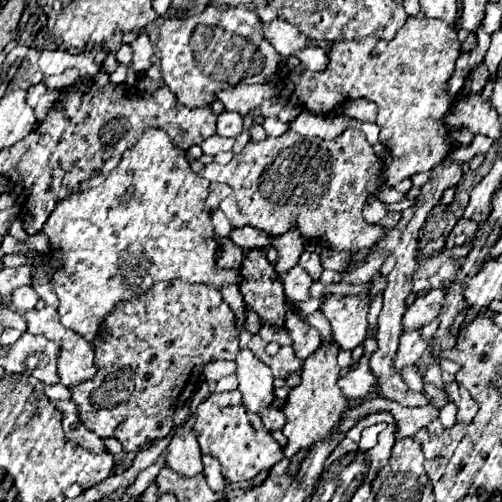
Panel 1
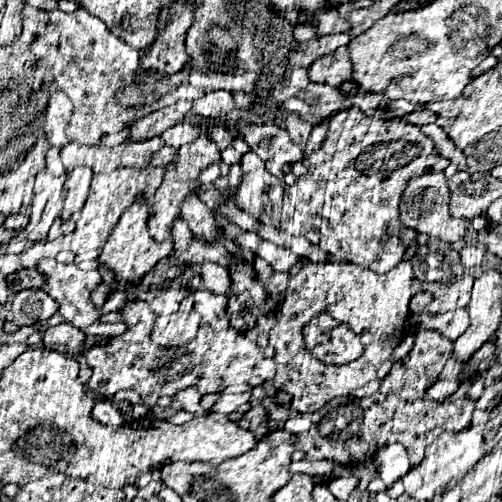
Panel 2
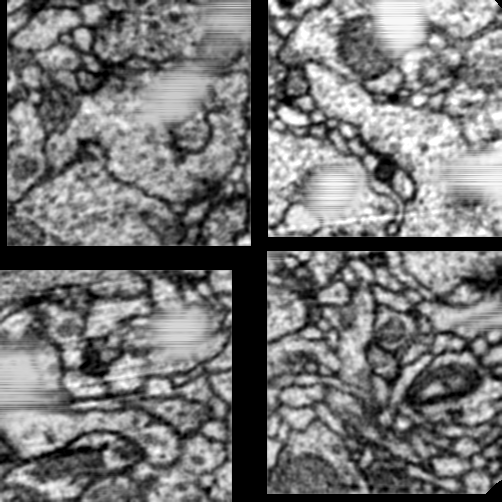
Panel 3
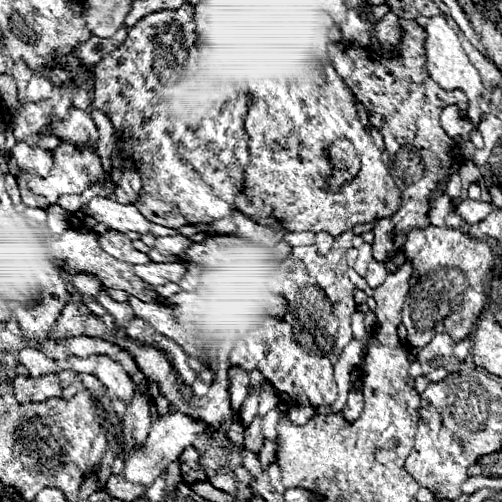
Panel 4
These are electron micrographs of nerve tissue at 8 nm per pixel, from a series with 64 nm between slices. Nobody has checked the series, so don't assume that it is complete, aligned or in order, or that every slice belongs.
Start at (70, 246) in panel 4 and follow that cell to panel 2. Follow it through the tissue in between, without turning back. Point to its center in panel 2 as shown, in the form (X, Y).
(189, 159)

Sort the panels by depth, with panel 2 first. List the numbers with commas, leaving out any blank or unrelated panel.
2, 3, 4, 1

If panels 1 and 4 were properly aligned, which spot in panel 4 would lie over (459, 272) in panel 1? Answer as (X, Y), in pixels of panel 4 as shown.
(155, 452)

